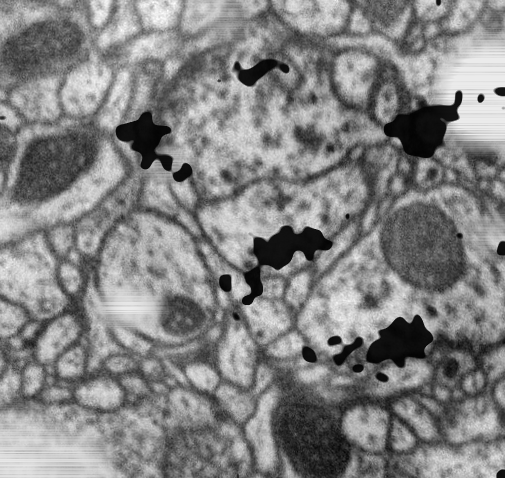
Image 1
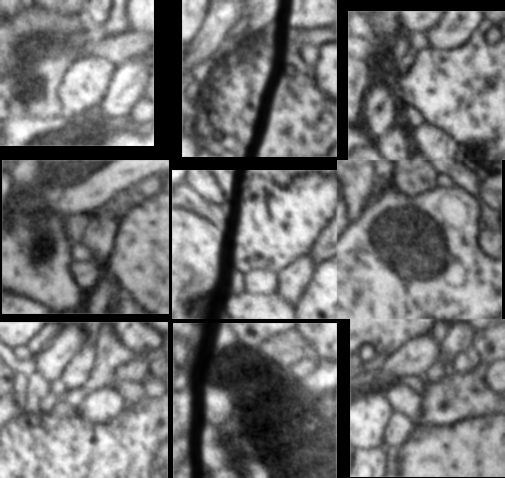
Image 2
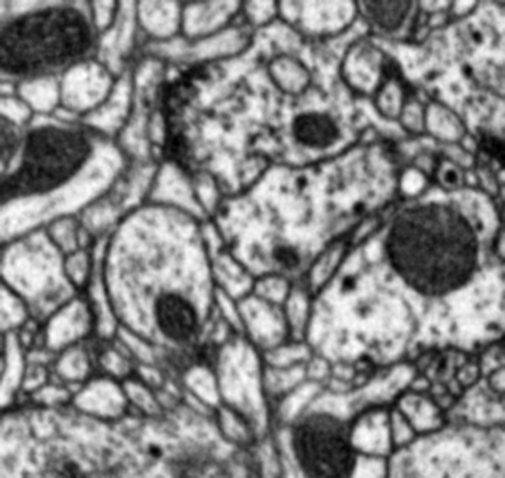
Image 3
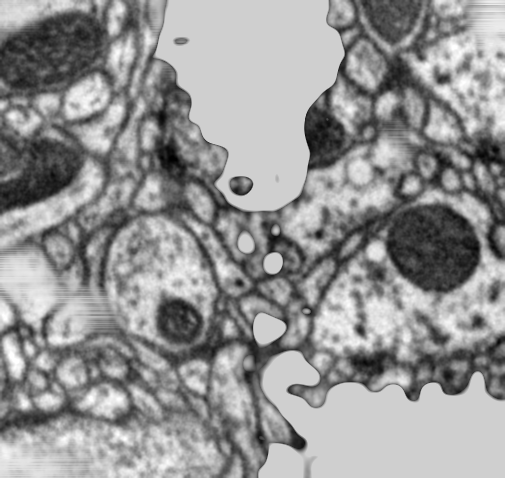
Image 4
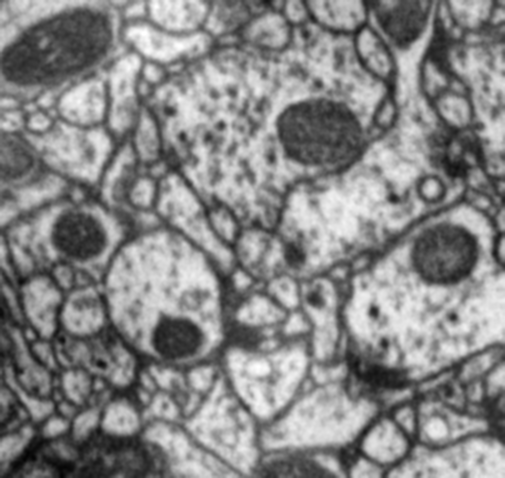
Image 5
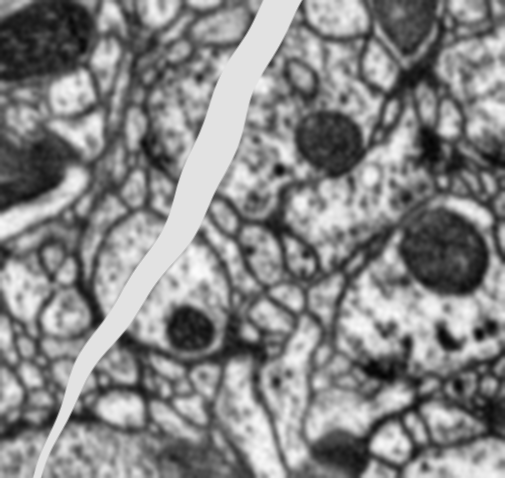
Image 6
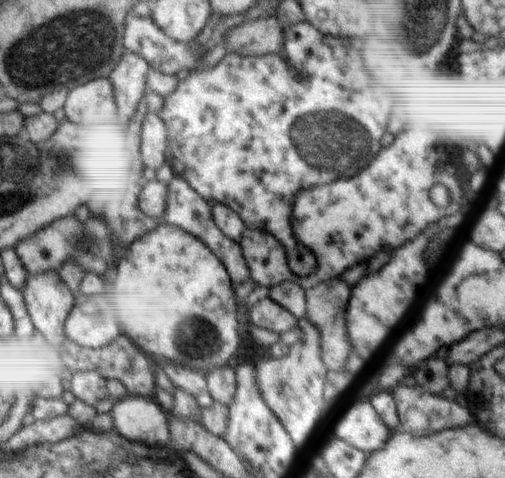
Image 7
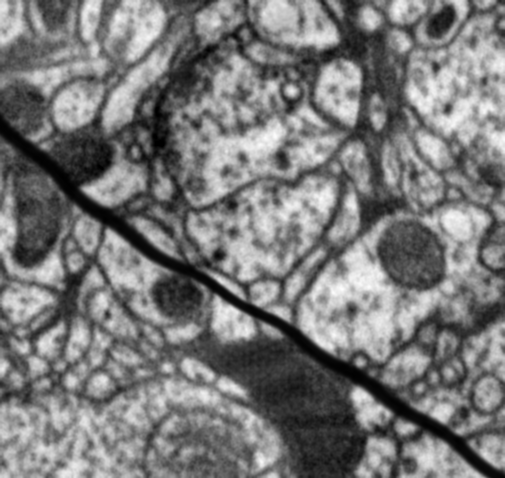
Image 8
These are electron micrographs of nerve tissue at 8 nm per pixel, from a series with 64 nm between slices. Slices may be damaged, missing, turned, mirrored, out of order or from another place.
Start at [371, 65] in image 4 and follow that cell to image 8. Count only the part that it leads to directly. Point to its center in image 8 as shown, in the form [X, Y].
[338, 92]

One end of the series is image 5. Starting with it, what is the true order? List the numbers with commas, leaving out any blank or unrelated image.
5, 7, 6, 4, 3, 1, 2, 8

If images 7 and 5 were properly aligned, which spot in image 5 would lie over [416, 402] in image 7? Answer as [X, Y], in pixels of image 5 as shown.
[433, 412]

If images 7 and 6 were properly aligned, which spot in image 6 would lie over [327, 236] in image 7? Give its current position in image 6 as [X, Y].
[326, 234]

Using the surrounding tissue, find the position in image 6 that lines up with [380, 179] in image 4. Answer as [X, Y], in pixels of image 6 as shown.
[387, 183]

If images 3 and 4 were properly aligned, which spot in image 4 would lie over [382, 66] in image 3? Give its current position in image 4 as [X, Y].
[381, 70]

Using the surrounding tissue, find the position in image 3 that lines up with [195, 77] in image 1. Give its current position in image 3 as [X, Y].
[196, 83]

